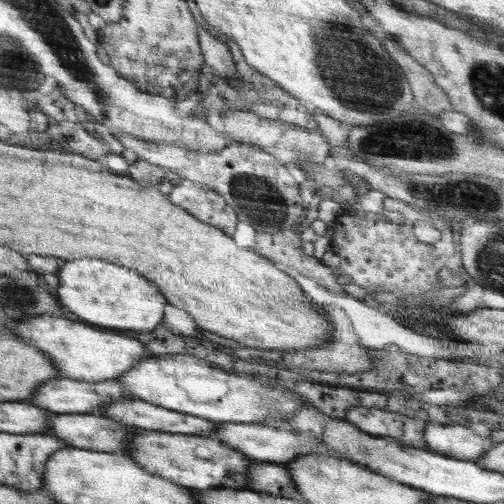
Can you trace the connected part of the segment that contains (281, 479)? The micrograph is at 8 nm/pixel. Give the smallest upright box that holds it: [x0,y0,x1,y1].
[246,462,298,498]

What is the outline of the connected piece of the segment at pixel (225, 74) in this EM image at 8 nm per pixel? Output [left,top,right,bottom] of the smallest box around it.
[200,23,236,81]

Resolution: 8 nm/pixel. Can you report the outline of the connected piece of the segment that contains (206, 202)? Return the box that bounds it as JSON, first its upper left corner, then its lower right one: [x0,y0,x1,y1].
[168,179,239,236]

